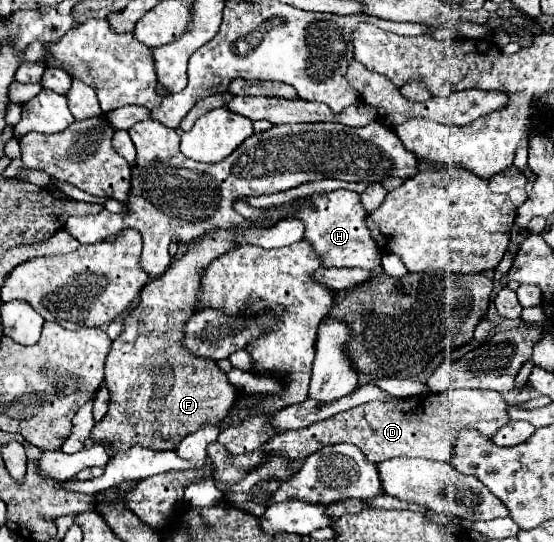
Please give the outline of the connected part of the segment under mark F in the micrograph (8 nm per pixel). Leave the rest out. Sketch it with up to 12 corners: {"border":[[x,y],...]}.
{"border":[[202,237],[142,289],[106,359],[94,443],[174,451],[218,425],[236,387],[190,357],[202,271],[234,245]]}

